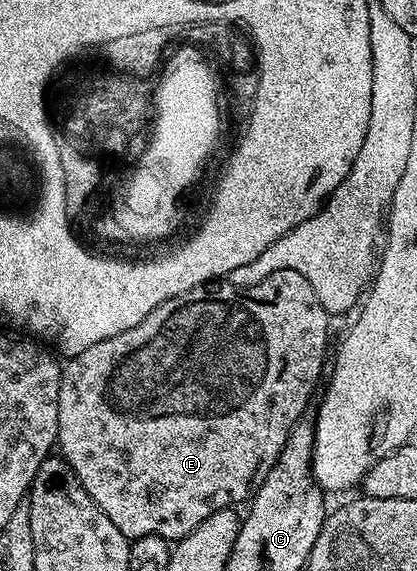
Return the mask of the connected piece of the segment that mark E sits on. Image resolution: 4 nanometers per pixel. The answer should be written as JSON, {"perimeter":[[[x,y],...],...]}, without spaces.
{"perimeter":[[[272,272],[266,278],[262,278],[260,284],[241,288],[229,284],[218,285],[213,288],[209,285],[198,286],[194,290],[186,290],[164,300],[164,304],[160,304],[151,314],[144,316],[144,320],[140,320],[136,328],[128,328],[128,332],[120,332],[120,336],[100,340],[100,344],[92,344],[92,348],[84,348],[84,352],[73,355],[67,361],[70,363],[62,366],[57,449],[62,449],[61,457],[74,470],[84,492],[92,496],[92,500],[102,509],[104,516],[108,516],[108,520],[112,520],[112,524],[116,524],[116,528],[120,528],[120,532],[124,532],[124,536],[131,540],[144,536],[177,540],[188,536],[188,532],[192,532],[192,528],[208,520],[212,512],[237,507],[237,502],[245,503],[251,497],[252,487],[262,486],[264,476],[272,472],[288,440],[288,432],[292,432],[294,425],[304,417],[305,410],[302,409],[309,404],[310,393],[313,392],[322,372],[332,316],[324,308],[324,304],[320,304],[316,292],[312,292],[312,284],[308,284],[308,280],[300,276],[300,272]]]}

